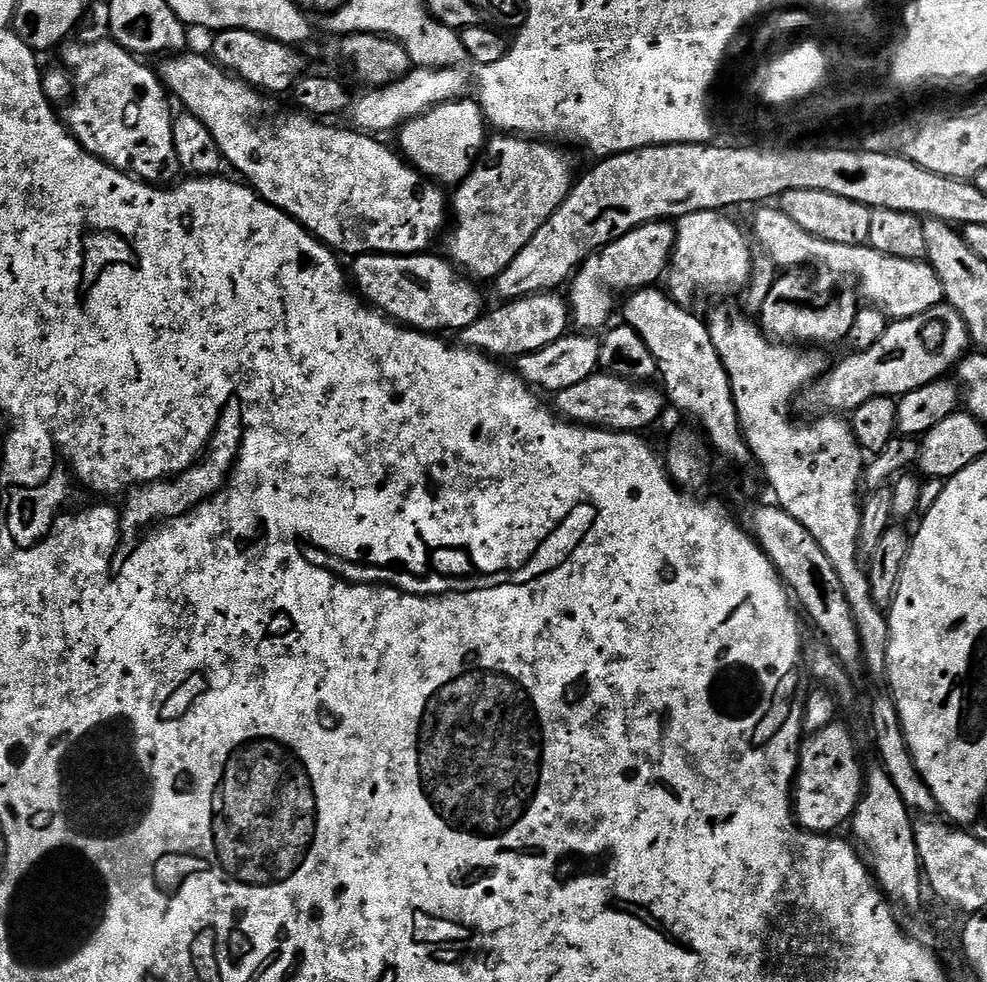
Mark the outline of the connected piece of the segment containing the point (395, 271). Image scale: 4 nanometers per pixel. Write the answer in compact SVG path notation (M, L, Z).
M369 254L355 257L350 276L354 281L357 293L377 312L383 312L390 320L403 324L406 328L414 328L418 332L429 334L459 334L466 326L478 322L478 318L486 311L484 296L477 285L465 273L461 272L451 260L443 255L417 254L414 256L381 256Z

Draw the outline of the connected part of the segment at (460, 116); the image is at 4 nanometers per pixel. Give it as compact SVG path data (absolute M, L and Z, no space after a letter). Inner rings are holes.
M465 98L432 108L424 116L411 120L399 129L399 136L399 151L403 159L421 176L426 176L441 186L456 186L471 174L472 168L480 159L490 136L490 128L483 107L477 101L475 104L472 98Z

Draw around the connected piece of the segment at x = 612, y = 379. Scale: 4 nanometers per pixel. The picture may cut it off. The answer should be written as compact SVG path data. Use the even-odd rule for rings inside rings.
M597 371L586 382L578 386L566 386L566 390L555 393L554 408L563 419L573 424L595 426L613 432L636 432L648 428L664 412L666 396L659 387L651 388L648 382L633 382L620 376L610 376L607 372Z

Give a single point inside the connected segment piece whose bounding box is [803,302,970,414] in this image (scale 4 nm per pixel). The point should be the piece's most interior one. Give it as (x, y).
(916, 351)

